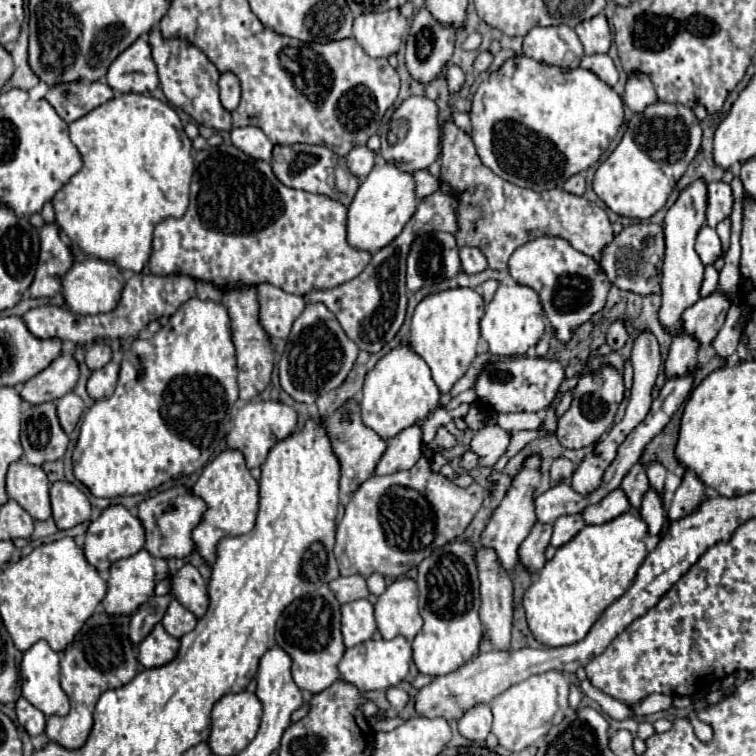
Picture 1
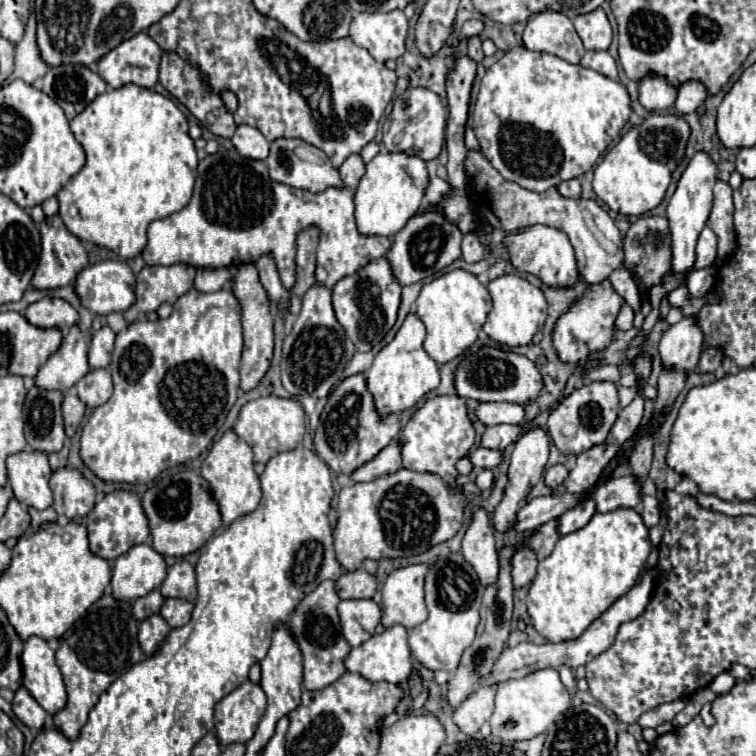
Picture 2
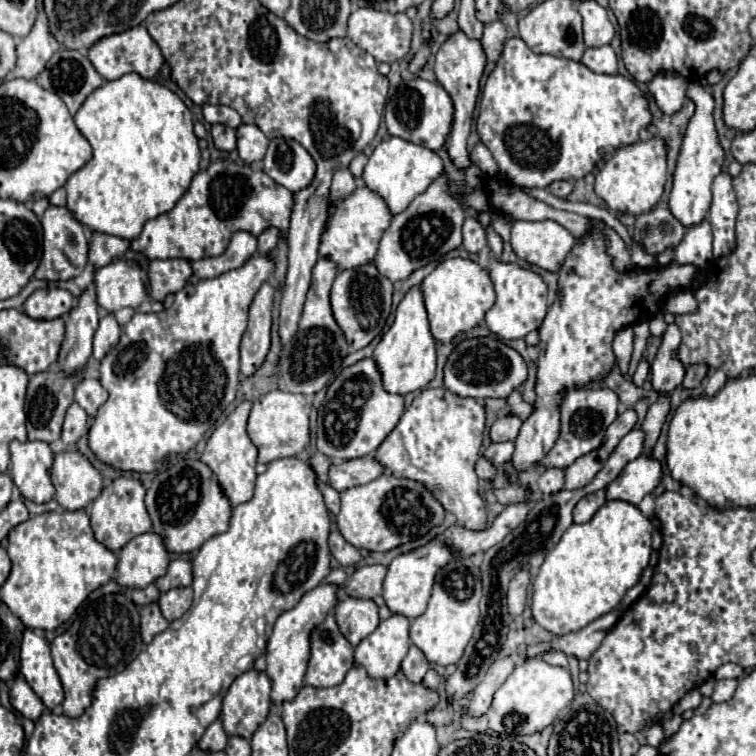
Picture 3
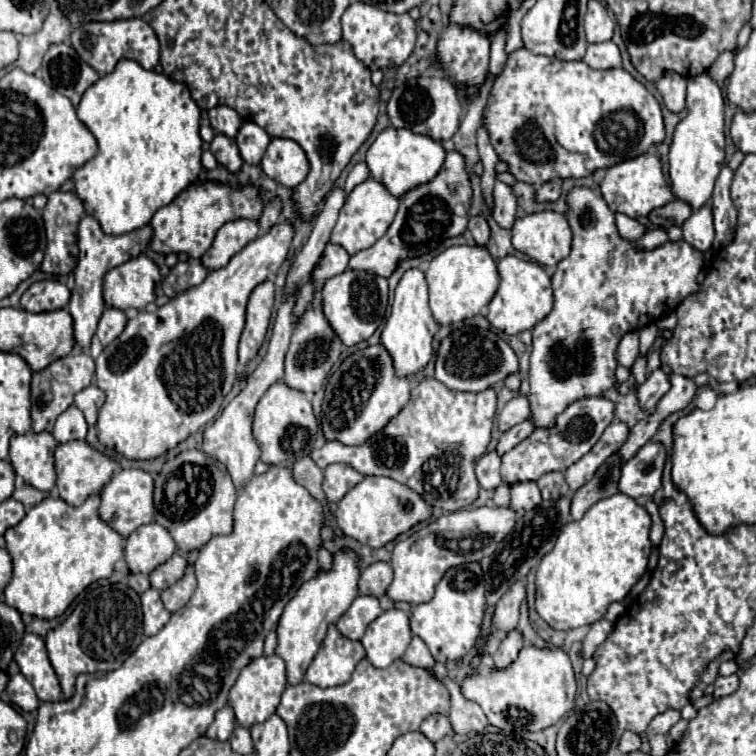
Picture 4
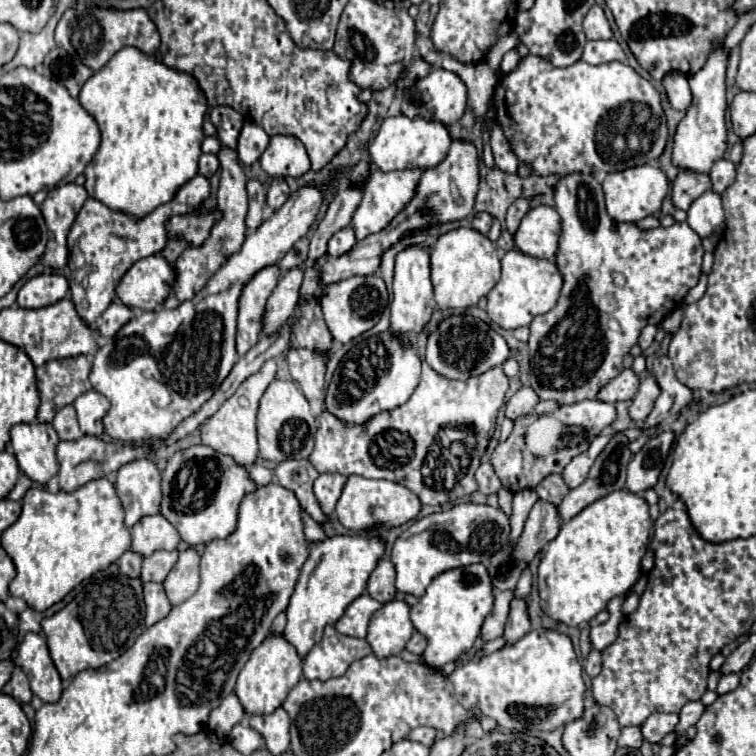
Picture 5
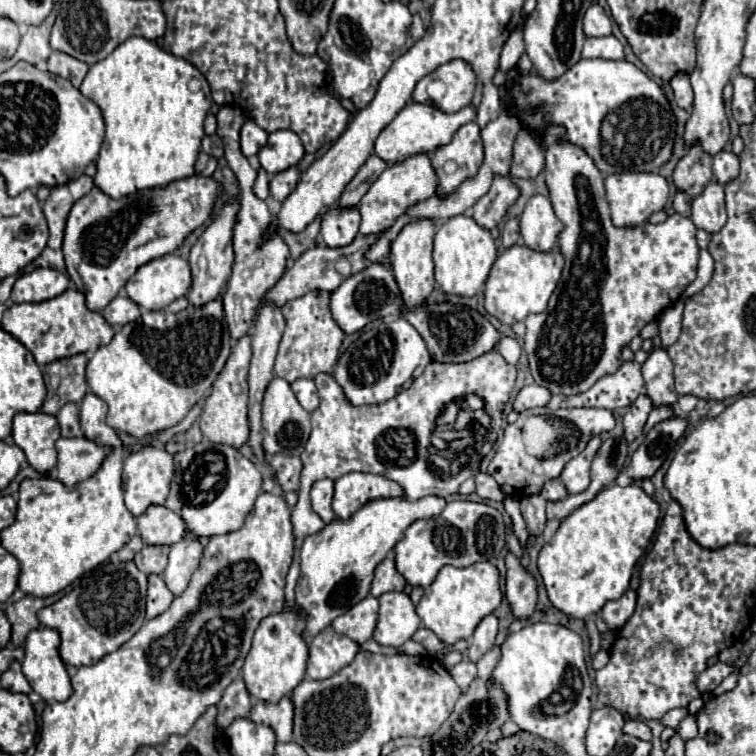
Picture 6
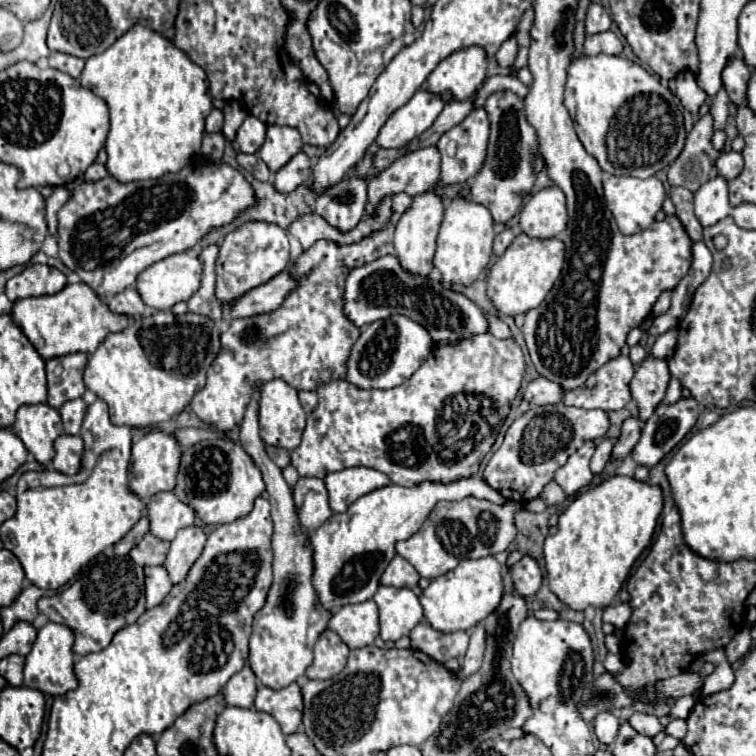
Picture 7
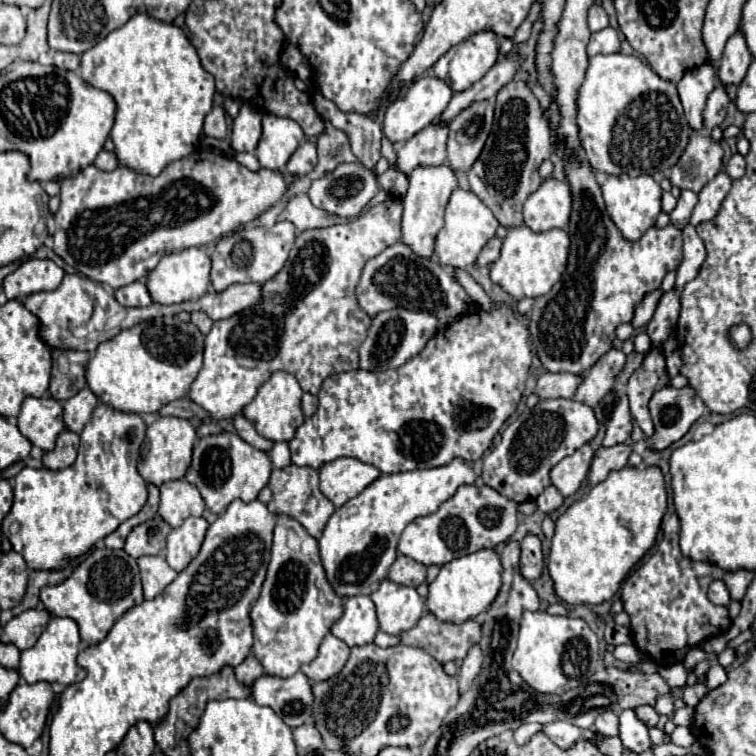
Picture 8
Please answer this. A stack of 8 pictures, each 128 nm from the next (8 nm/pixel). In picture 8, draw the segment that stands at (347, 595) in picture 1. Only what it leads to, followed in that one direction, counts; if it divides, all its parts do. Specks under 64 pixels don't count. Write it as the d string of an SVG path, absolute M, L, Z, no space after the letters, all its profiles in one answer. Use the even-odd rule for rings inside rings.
M398 554L396 562L388 570L388 580L402 584L402 586L420 586L426 580L426 566L410 560L408 556Z

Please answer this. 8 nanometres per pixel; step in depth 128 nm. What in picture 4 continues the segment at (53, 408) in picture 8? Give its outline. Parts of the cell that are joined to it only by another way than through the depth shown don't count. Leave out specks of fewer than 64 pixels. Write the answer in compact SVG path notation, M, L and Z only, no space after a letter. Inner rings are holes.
M28 432L12 436L10 464L14 472L32 488L50 492L54 488L54 448L58 442L48 432Z

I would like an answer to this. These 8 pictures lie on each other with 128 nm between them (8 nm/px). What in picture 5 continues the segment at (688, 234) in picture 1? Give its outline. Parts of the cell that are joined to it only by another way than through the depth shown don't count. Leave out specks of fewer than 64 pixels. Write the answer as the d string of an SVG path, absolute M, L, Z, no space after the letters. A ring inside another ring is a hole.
M718 48L710 54L704 68L688 78L692 88L692 104L676 128L674 146L672 146L672 164L680 170L710 174L714 162L724 158L726 142L728 142L726 140L726 84L724 84L726 66L728 66L728 52L724 48Z

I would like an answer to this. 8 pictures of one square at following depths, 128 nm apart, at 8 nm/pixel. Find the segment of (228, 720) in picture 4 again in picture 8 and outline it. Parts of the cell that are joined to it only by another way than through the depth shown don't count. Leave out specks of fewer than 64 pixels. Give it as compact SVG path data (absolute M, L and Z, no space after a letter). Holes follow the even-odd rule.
M250 654L240 666L236 666L234 672L236 672L236 680L238 680L240 684L248 686L248 688L252 688L254 680L258 680L258 678L264 674L264 672L262 672L262 666L258 664L258 660L256 660L252 654Z

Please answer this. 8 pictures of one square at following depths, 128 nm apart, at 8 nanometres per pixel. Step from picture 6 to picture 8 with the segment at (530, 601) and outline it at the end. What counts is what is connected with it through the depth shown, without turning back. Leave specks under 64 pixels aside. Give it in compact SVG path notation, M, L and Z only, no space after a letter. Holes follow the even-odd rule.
M528 534L520 543L520 549L520 574L528 582L534 582L536 578L540 578L544 568L541 541L537 536Z

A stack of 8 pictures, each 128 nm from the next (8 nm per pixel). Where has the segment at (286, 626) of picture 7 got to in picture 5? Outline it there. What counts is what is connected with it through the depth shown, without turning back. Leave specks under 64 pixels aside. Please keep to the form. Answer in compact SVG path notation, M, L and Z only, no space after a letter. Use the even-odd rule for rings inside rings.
M302 266L288 270L280 278L278 286L274 288L272 296L268 298L268 306L266 306L266 314L264 314L264 334L272 334L274 328L278 328L278 324L284 324L294 314L302 278L304 278ZM268 636L244 664L234 694L238 696L246 714L270 714L286 700L290 688L294 688L294 684L300 680L300 674L302 660L298 658L294 646L290 646L282 636Z

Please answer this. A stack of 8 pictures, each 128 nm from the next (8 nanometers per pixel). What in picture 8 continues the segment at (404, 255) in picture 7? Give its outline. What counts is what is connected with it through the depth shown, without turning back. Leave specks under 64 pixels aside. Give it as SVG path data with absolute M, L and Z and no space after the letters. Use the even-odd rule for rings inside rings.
M442 164L438 168L416 168L410 176L410 188L402 200L404 216L402 216L402 244L406 244L414 254L422 258L430 258L434 254L436 234L444 224L444 210L450 200L452 190L456 188L456 172Z

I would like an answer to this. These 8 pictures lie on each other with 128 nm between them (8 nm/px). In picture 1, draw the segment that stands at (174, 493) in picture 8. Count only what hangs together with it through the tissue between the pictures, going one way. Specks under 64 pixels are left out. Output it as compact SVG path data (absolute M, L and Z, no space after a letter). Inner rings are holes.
M144 548L126 560L118 560L118 564L112 564L108 570L108 592L106 598L102 600L104 612L108 616L132 616L152 596L156 582L166 578L166 574L168 574L166 560L150 556Z

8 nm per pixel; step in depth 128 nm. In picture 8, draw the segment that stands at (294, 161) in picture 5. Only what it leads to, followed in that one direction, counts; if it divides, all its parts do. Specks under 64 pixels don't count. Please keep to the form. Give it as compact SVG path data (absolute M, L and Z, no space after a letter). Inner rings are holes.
M264 114L262 124L264 130L256 148L256 156L264 168L282 170L288 158L304 140L304 132L294 120L270 114Z

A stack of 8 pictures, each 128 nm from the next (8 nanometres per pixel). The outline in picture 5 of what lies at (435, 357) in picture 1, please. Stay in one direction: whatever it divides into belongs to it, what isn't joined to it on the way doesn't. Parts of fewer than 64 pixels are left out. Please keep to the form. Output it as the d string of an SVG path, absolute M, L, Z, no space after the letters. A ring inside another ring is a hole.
M458 228L440 236L436 246L432 248L430 264L434 300L440 310L478 306L480 298L488 296L488 292L494 288L502 274L500 260L496 256L496 246L484 234L468 228Z

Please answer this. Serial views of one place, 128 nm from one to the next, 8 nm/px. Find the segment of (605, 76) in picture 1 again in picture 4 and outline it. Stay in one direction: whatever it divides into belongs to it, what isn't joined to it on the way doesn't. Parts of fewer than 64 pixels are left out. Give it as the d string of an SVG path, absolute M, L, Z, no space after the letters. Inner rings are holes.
M614 42L588 44L586 56L582 60L594 70L610 70L610 68L620 68L622 66L620 50Z

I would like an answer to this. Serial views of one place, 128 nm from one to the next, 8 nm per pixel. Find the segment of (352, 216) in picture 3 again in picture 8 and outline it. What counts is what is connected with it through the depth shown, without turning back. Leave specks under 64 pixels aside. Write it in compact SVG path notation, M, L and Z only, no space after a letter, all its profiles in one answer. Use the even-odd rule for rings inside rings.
M426 126L400 146L394 168L404 176L410 176L418 166L442 166L446 162L446 136L448 126Z

